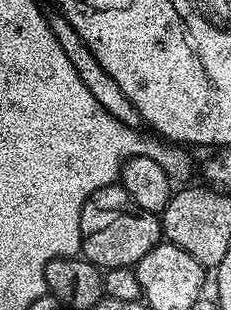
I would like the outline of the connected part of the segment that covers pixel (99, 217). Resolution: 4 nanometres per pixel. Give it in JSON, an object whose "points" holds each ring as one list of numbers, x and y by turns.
{"points":[[122,184,102,185,100,189,93,191,87,202,83,204,78,234,82,256,98,265,100,270,134,267,143,257,149,255,149,251,153,251,155,245,160,244,161,221,156,214,145,211,145,207,137,207,137,203,133,203,133,199,123,189]]}

